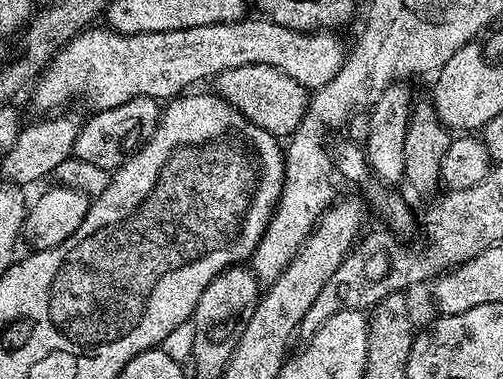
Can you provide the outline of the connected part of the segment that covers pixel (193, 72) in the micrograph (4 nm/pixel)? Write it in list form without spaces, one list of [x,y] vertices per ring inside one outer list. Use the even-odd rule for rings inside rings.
[[[244,18],[236,24],[214,24],[213,26],[193,26],[189,30],[169,30],[168,32],[150,32],[126,36],[113,32],[106,26],[84,28],[66,46],[59,49],[50,64],[43,69],[30,93],[31,100],[40,108],[40,113],[47,114],[52,110],[63,110],[70,100],[80,96],[92,109],[121,106],[121,102],[129,102],[129,98],[148,96],[160,102],[170,101],[180,94],[186,93],[190,84],[198,80],[210,81],[225,70],[233,70],[233,66],[269,66],[284,72],[293,78],[302,88],[314,90],[325,86],[341,70],[345,59],[345,46],[331,30],[298,32],[285,26],[277,26],[272,20]]]

